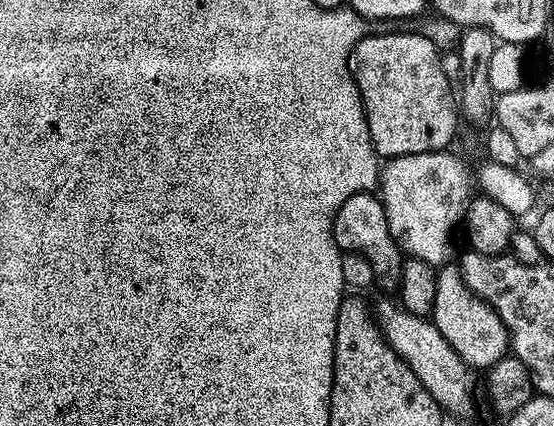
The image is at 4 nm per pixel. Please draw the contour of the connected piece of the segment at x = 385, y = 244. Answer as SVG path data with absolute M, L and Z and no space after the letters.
M374 193L354 194L341 204L333 224L333 236L339 249L352 254L360 254L372 266L375 282L383 290L394 291L399 284L405 261L404 251L400 250L395 238L389 232L383 203Z

